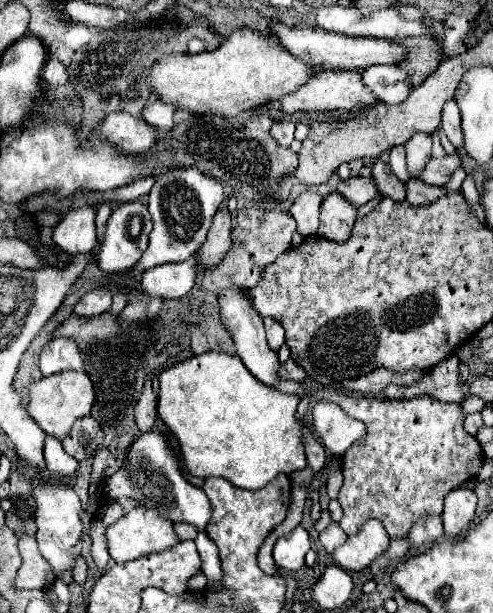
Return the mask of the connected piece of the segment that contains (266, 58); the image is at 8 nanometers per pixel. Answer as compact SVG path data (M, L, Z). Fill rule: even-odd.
M243 27L233 31L215 51L201 55L165 55L151 67L149 85L163 101L191 113L235 117L241 111L279 101L283 95L305 85L313 73L315 69L309 63L289 55L275 35Z

